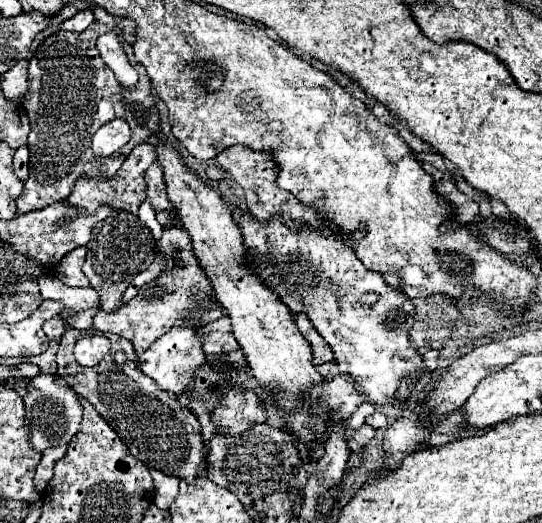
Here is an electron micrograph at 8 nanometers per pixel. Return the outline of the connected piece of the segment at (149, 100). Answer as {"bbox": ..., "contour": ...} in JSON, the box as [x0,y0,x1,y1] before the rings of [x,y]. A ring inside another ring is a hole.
{"bbox":[17,23,161,213],"contour":[[[93,23],[89,29],[81,33],[71,33],[59,29],[45,37],[37,47],[33,59],[29,61],[29,89],[23,97],[23,107],[27,111],[31,133],[27,147],[31,151],[29,159],[29,179],[25,181],[25,191],[19,195],[17,213],[27,213],[35,209],[43,209],[43,205],[51,205],[59,199],[65,199],[75,181],[79,177],[113,177],[121,167],[123,157],[129,155],[135,145],[153,141],[155,133],[161,129],[159,109],[155,105],[155,97],[151,93],[151,79],[147,77],[145,67],[137,61],[129,43],[123,43],[129,63],[139,73],[139,83],[135,89],[125,90],[115,79],[115,73],[103,63],[95,41],[101,33],[111,31],[113,25]],[[124,103],[135,104],[143,109],[147,115],[139,121],[129,106]],[[123,117],[131,125],[131,139],[125,147],[109,157],[97,157],[91,153],[91,137],[95,131],[105,125],[107,121]],[[99,165],[103,167],[103,175],[99,175]]]}

